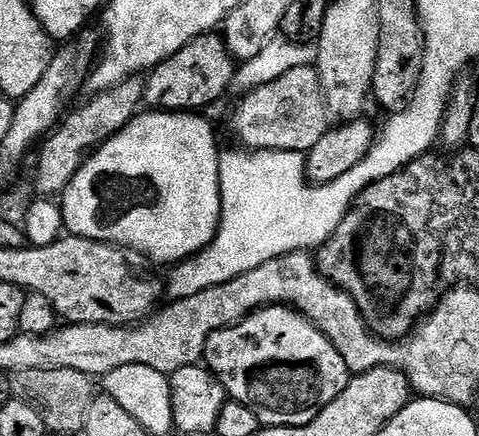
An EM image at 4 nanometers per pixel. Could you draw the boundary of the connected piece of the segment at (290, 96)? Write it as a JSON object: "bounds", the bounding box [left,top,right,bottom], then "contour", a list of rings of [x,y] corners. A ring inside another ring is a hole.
{"bounds":[233,66,327,152],"contour":[[[313,66],[291,68],[291,72],[283,72],[283,76],[255,88],[238,102],[241,103],[233,110],[233,130],[238,140],[253,152],[308,152],[319,144],[327,129],[325,96]]]}

